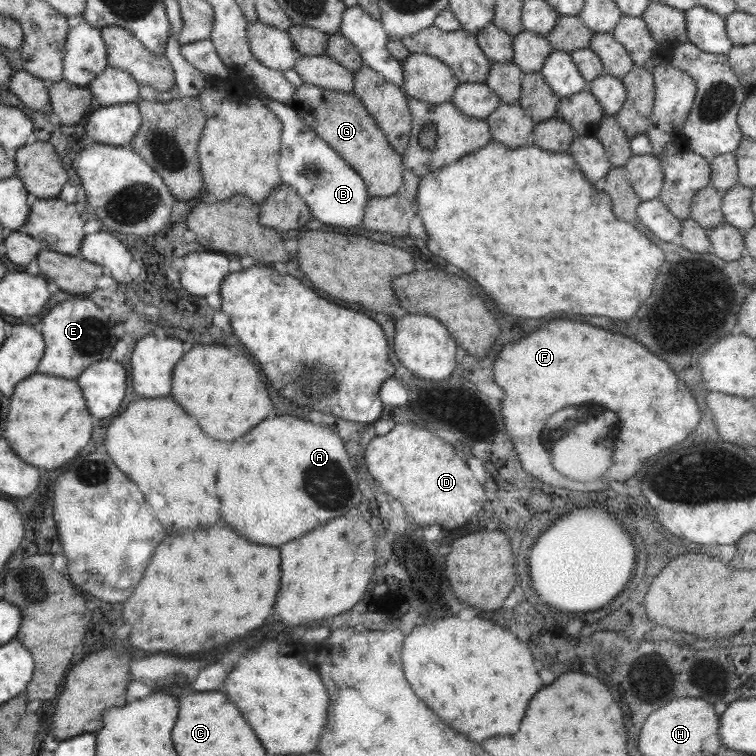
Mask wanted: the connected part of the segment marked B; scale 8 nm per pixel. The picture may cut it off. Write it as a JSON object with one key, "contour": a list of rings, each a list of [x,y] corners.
{"contour":[[[264,96],[263,105],[273,113],[282,124],[279,145],[280,156],[277,170],[281,181],[289,185],[297,196],[307,205],[311,218],[333,226],[357,226],[363,219],[365,205],[369,199],[363,179],[339,158],[323,140],[300,118],[288,104],[280,103]]]}

